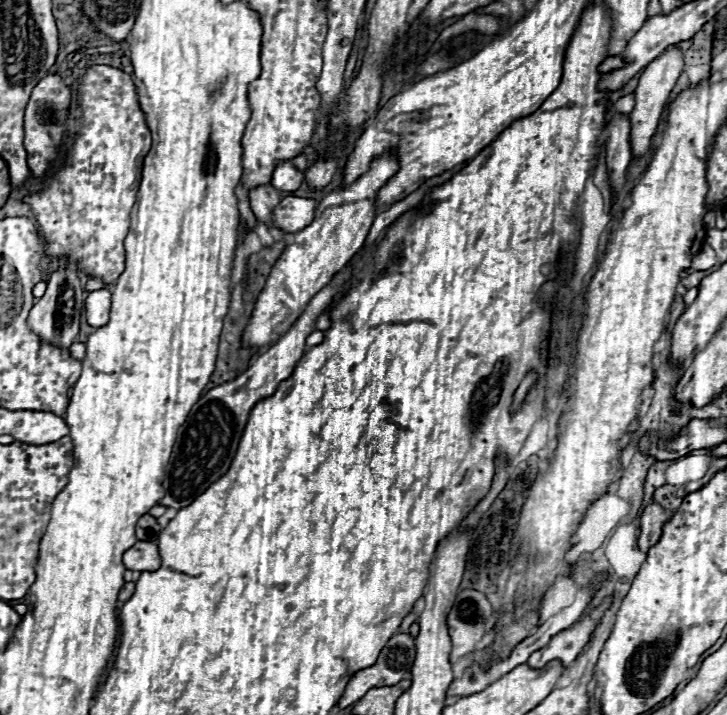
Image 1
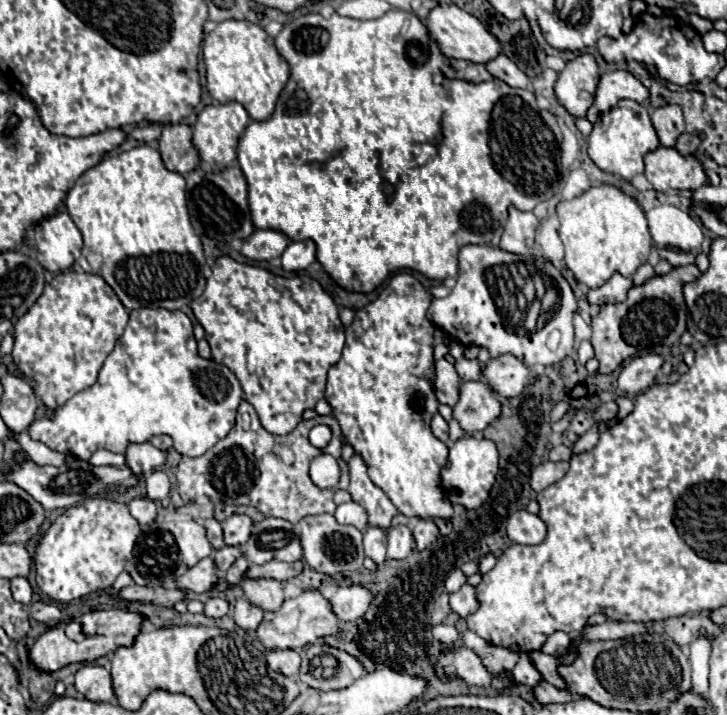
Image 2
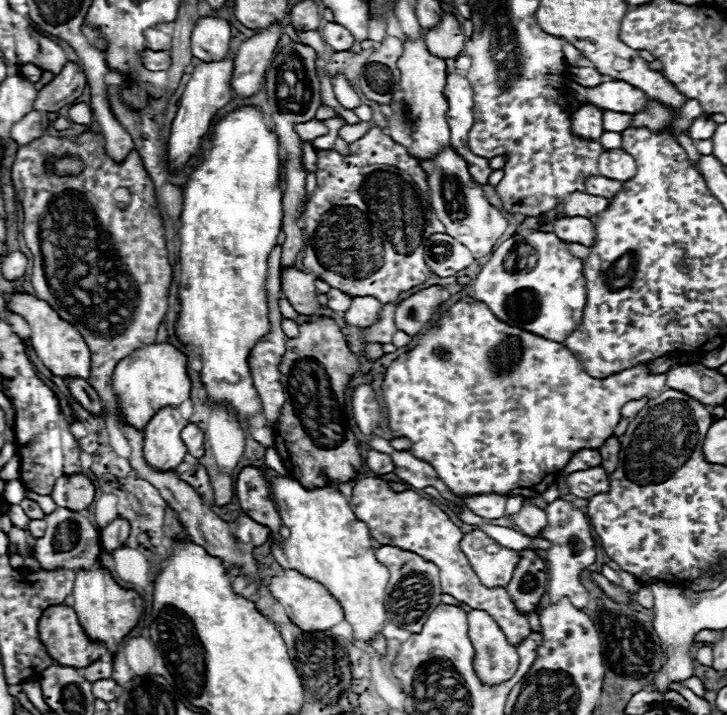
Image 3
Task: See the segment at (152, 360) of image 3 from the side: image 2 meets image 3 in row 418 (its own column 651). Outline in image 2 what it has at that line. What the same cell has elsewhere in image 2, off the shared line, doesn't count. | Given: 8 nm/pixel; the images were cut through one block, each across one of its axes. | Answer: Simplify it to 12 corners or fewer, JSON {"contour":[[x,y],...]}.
{"contour":[[634,100],[600,114],[588,136],[592,162],[630,180],[660,146]]}

